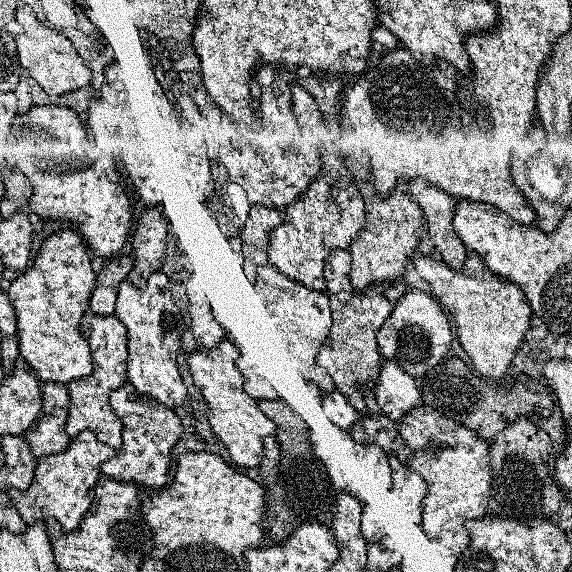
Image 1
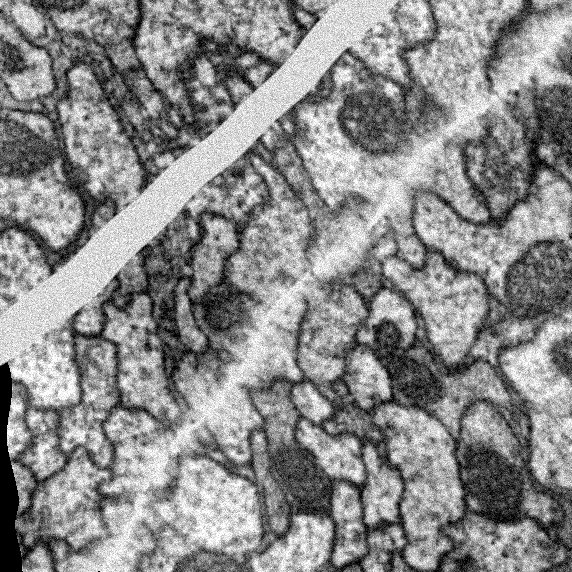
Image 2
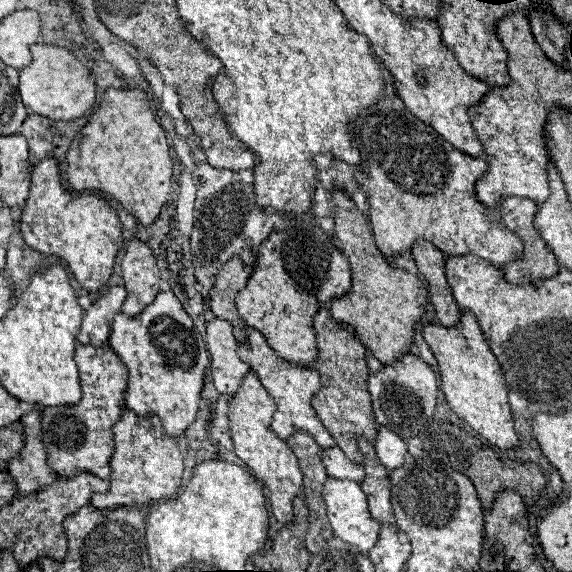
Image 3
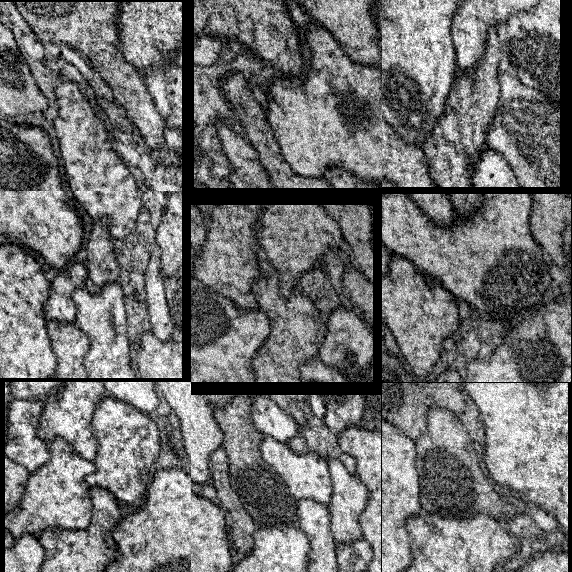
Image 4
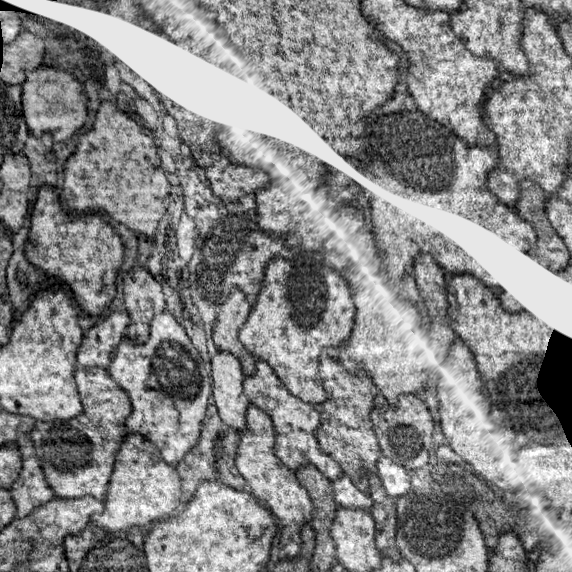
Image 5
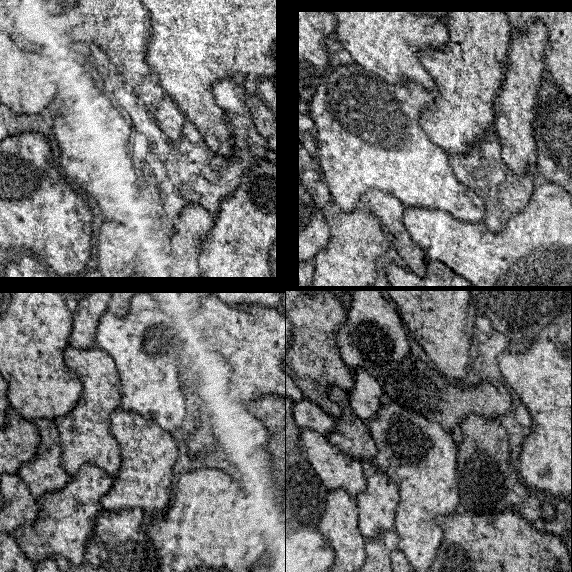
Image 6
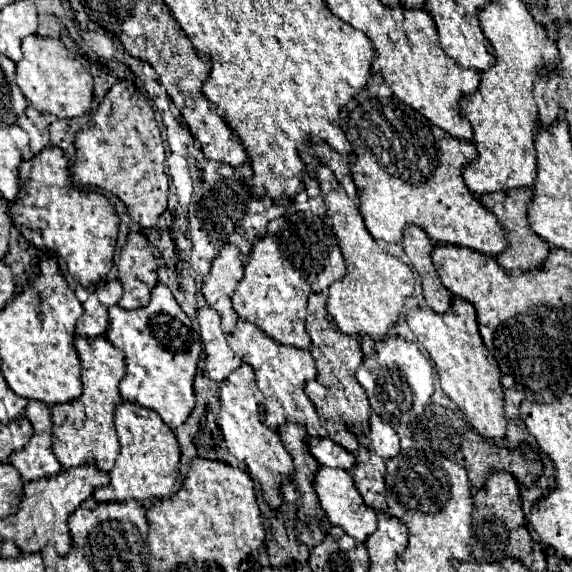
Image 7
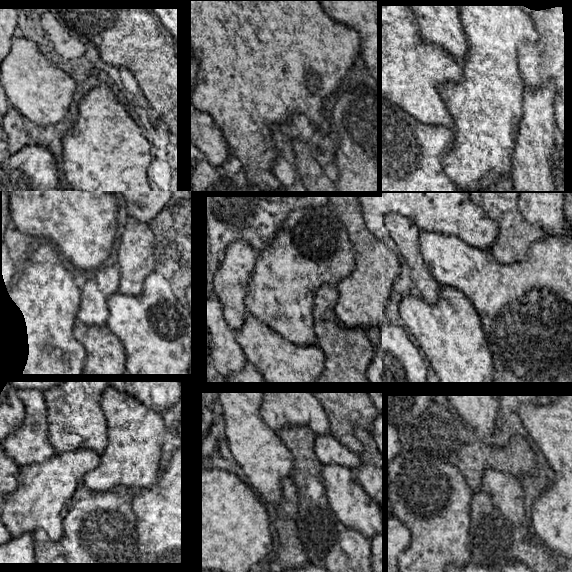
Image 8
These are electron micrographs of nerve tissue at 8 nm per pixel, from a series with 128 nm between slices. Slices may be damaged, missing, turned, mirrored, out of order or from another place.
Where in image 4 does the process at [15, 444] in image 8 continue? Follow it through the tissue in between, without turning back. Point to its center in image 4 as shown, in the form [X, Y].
[24, 446]

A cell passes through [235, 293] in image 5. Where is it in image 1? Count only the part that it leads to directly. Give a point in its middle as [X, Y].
[255, 236]

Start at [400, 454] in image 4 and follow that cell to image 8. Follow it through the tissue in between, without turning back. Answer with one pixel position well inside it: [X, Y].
[430, 497]

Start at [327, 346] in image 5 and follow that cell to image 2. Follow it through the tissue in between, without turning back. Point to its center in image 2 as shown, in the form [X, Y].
[273, 243]

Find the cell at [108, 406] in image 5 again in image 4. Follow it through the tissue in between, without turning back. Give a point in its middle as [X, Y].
[68, 414]

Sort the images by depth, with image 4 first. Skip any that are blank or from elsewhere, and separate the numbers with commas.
4, 2, 1, 6, 8, 7, 3, 5

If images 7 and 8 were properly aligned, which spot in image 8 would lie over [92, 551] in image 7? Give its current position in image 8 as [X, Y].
[82, 541]

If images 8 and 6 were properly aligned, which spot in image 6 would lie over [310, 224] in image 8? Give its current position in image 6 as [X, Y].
[267, 193]

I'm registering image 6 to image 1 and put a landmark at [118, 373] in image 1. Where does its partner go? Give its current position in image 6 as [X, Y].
[107, 397]

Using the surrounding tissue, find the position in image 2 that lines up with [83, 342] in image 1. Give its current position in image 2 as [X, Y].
[75, 371]

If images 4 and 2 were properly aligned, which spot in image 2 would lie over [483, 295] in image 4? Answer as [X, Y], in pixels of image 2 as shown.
[508, 270]

